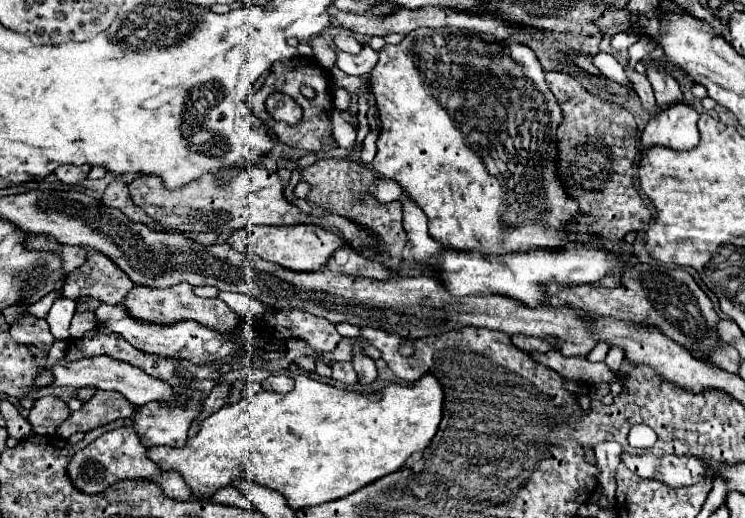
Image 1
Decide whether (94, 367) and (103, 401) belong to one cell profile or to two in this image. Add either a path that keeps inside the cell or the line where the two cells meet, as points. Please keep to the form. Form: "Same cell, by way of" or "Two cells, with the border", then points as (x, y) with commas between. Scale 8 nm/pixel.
Two cells, with the border (97, 391), (119, 392), (126, 400), (135, 404), (135, 406)

